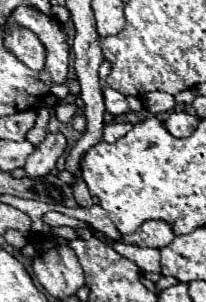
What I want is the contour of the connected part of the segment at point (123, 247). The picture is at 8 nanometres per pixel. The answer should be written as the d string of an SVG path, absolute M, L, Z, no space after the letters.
M90 228L90 232L94 236L98 236L100 240L104 240L108 246L112 246L124 258L136 262L140 270L158 272L160 274L160 252L156 248L138 248L138 246L130 246L130 244L122 244L122 242L112 242L110 238L106 238L102 232L98 232L94 228Z

